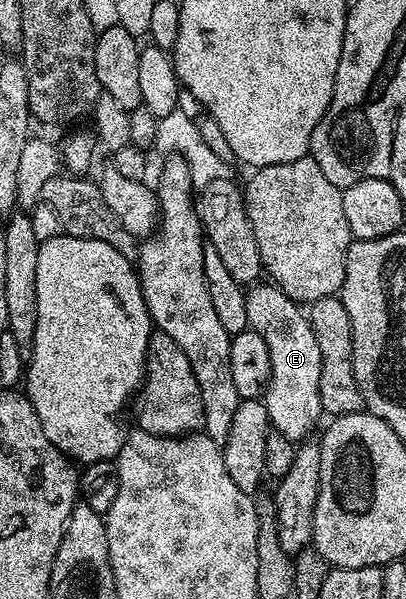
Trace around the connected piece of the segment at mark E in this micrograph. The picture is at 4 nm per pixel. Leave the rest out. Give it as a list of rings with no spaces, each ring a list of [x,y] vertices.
[[[254,284],[247,292],[247,319],[253,330],[266,341],[271,356],[272,377],[265,387],[263,402],[272,430],[290,441],[301,441],[314,434],[313,426],[323,419],[319,401],[319,376],[322,368],[319,345],[308,316],[300,304],[287,297],[274,284]]]

